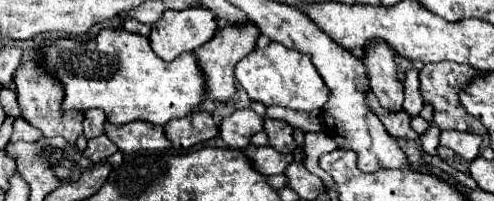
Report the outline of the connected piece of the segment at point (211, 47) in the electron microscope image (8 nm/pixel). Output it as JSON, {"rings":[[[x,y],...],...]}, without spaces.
{"rings":[[[223,26],[207,44],[203,44],[203,48],[197,48],[193,52],[193,56],[199,62],[199,68],[203,72],[205,78],[205,96],[219,100],[219,102],[227,102],[233,94],[235,94],[235,64],[239,60],[243,60],[257,42],[257,28],[235,28],[235,26]]]}

